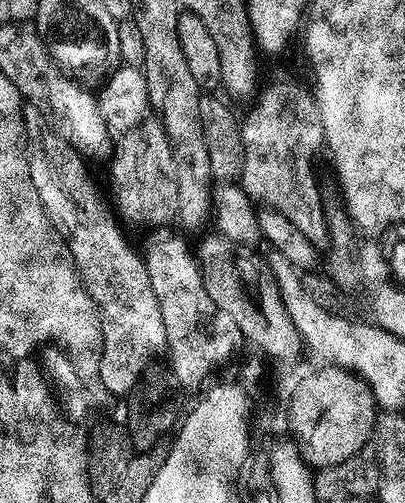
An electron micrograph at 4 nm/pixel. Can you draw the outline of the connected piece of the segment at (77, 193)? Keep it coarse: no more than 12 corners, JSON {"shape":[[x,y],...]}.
{"shape":[[24,105],[33,188],[126,396],[167,345],[147,263],[88,163]]}

